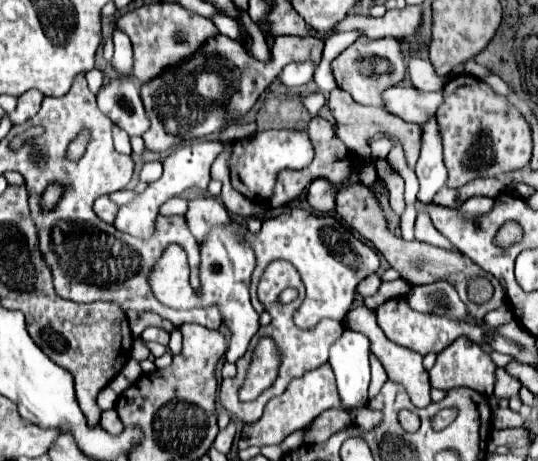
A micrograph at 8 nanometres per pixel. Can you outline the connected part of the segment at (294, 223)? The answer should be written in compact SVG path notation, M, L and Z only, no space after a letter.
M293 208L291 212L263 220L263 226L257 234L249 232L245 226L241 230L243 230L245 242L253 248L255 258L257 258L257 266L251 276L253 308L257 310L257 314L262 314L265 310L264 305L257 300L257 282L265 266L279 258L287 260L295 264L307 288L305 302L295 312L295 322L301 328L311 328L321 318L343 320L353 304L359 282L365 280L369 274L375 274L381 266L377 252L369 248L365 242L361 242L359 238L355 238L341 220L329 214L317 214L311 210Z

